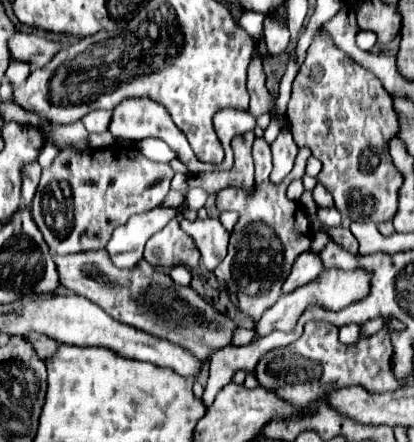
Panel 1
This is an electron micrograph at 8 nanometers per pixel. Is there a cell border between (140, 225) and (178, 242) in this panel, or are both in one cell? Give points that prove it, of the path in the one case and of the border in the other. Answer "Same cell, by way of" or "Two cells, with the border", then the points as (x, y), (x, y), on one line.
Two cells, with the border (144, 259), (144, 249), (146, 243), (149, 241), (149, 238), (151, 238), (153, 234), (156, 234), (160, 229), (163, 229), (172, 219), (175, 219)

